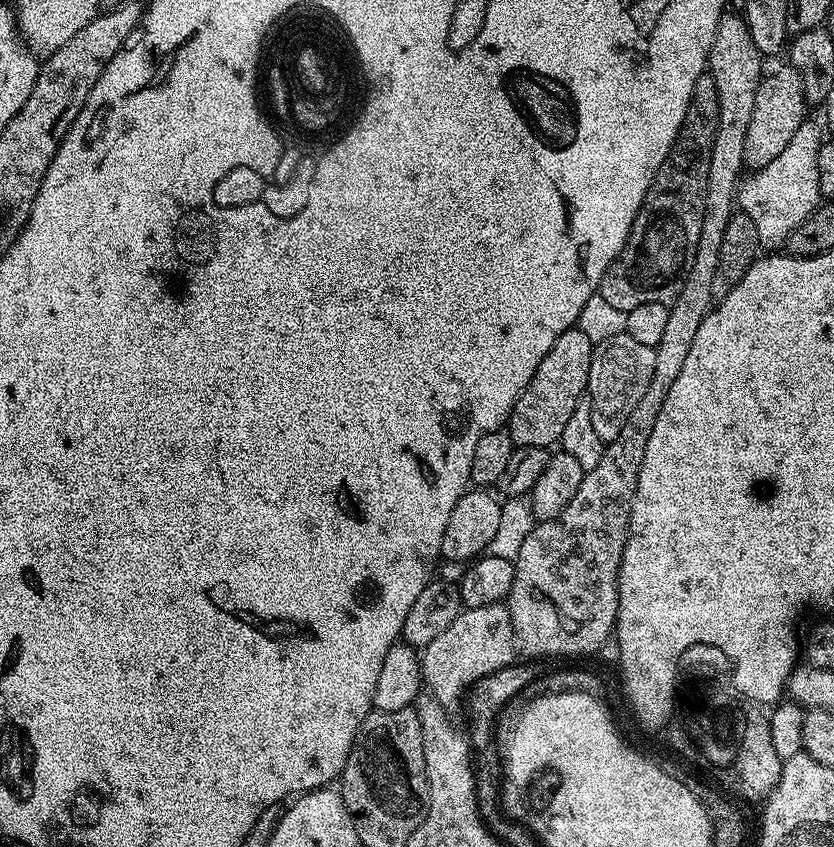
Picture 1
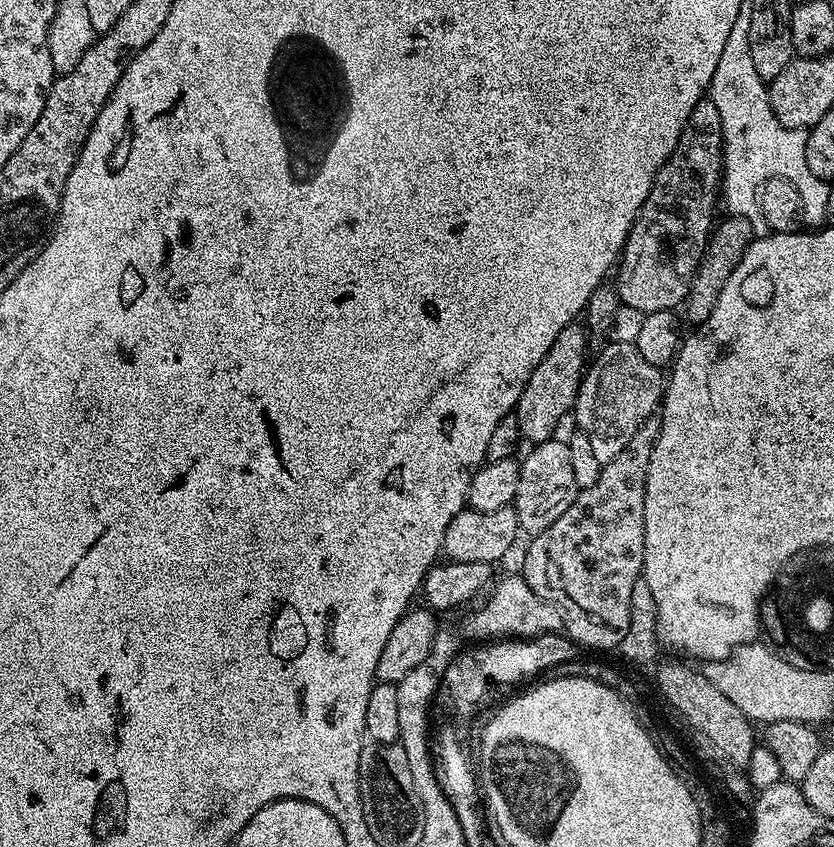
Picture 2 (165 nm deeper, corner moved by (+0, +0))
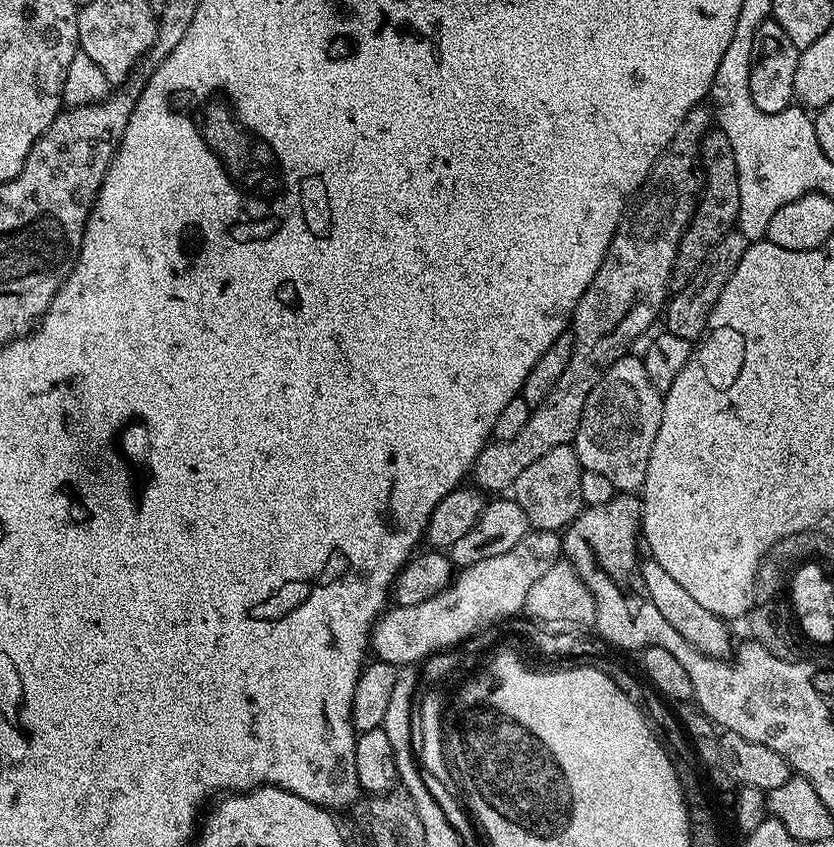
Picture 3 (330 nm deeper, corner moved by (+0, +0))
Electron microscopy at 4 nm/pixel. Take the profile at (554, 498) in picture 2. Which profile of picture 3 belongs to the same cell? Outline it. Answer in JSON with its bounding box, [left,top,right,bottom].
[510,444,585,533]

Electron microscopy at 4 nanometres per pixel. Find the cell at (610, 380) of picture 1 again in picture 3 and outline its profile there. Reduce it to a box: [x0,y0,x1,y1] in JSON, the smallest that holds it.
[574,354,662,494]

